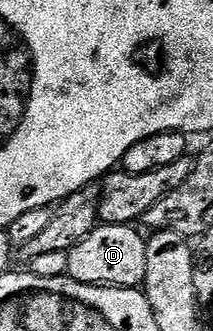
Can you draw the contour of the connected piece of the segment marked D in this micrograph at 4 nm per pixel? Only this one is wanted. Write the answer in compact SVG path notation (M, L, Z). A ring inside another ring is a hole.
M100 224L67 254L69 267L66 276L72 281L80 281L86 285L105 285L116 289L142 286L147 262L147 237L139 234L135 228L134 224Z

